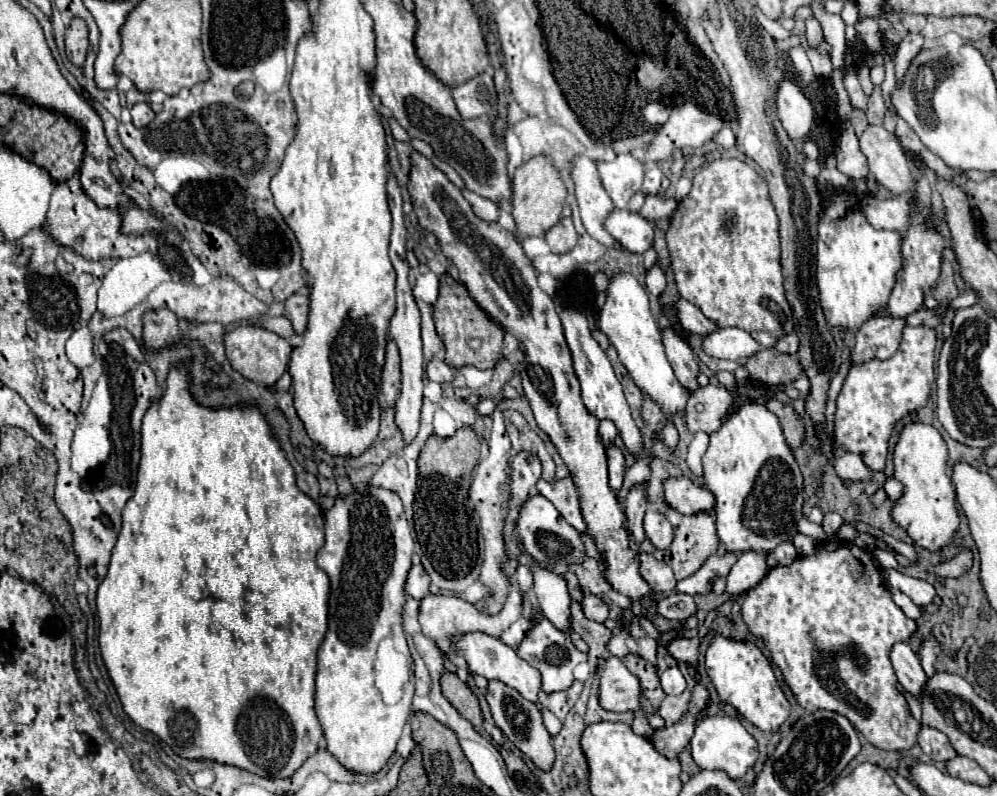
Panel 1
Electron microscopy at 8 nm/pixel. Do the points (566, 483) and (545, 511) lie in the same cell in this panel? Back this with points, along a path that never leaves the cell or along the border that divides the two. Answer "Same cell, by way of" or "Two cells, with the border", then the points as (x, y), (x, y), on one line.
Two cells, with the border (535, 492), (548, 498), (563, 515), (563, 518), (579, 532)

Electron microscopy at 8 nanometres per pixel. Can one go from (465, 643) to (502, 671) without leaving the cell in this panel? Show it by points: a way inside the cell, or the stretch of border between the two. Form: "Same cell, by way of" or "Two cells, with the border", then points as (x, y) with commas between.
Same cell, by way of (494, 671)

